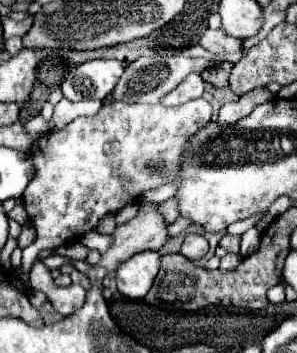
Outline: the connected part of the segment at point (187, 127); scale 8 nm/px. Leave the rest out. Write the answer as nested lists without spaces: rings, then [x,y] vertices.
[[[202,98],[174,108],[114,102],[92,118],[76,118],[64,130],[36,140],[32,146],[36,176],[24,190],[24,208],[36,228],[36,240],[24,248],[22,268],[30,270],[40,250],[54,250],[94,230],[106,214],[136,202],[142,192],[174,182],[190,136],[210,118],[212,106]]]

